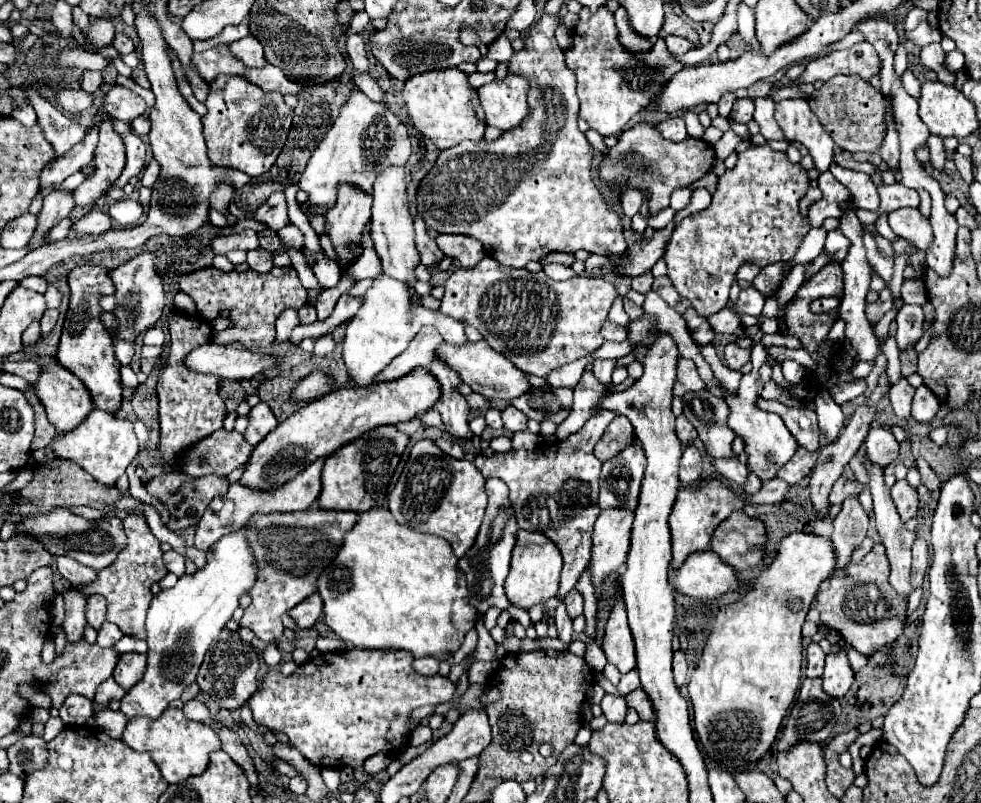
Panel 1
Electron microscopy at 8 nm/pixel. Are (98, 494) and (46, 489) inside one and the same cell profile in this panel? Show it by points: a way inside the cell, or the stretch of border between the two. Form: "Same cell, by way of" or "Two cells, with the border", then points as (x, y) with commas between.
Same cell, by way of (72, 483)

